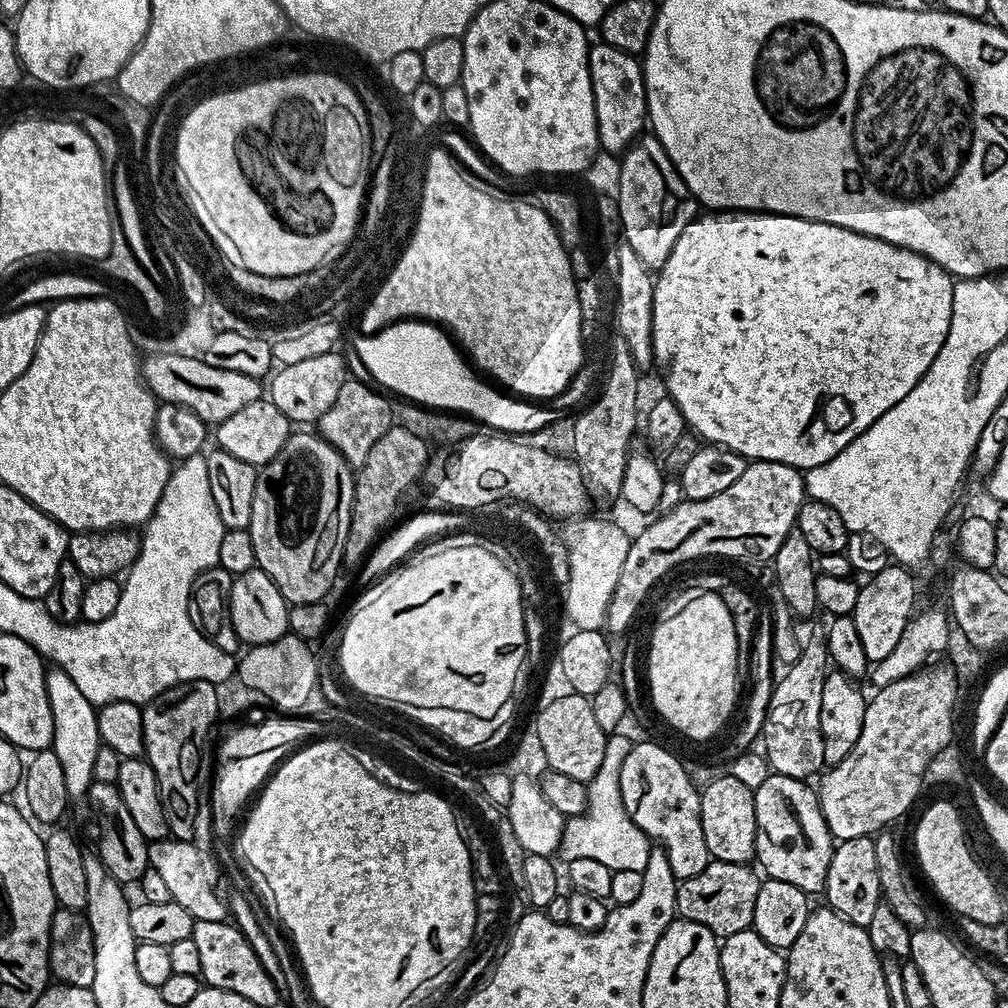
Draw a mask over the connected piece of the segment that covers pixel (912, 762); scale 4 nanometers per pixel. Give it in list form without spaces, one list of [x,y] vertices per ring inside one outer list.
[[[925,666],[913,676],[890,682],[885,688],[876,688],[868,700],[866,714],[862,718],[862,734],[858,734],[854,750],[850,750],[850,754],[846,754],[842,762],[831,765],[819,777],[820,809],[833,841],[872,836],[892,826],[888,824],[894,823],[899,816],[906,815],[908,807],[915,802],[920,787],[926,784],[926,773],[931,760],[940,750],[953,743],[952,711],[956,708],[958,687],[956,670],[952,666],[932,667]]]

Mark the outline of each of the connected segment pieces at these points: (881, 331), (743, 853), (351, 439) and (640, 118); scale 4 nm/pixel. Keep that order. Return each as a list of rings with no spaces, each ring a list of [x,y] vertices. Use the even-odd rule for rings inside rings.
[[[716,210],[711,214],[697,215],[688,223],[686,230],[678,234],[678,242],[674,242],[670,258],[666,258],[654,279],[653,358],[655,367],[664,371],[667,399],[678,406],[685,425],[701,441],[728,448],[743,456],[745,461],[782,462],[801,470],[830,462],[830,458],[837,456],[842,449],[850,446],[850,442],[854,442],[854,438],[878,422],[890,406],[902,402],[902,398],[918,386],[926,370],[930,370],[930,362],[938,358],[942,342],[946,342],[954,306],[954,277],[922,254],[914,254],[902,246],[846,230],[842,226],[755,210]]]
[[[724,776],[702,789],[700,794],[702,834],[711,859],[748,864],[756,855],[754,792],[736,778]]]
[[[349,378],[345,380],[342,390],[338,390],[334,406],[330,406],[330,410],[326,410],[326,414],[322,414],[318,421],[318,435],[330,442],[330,446],[337,448],[352,469],[359,470],[372,447],[380,443],[382,434],[393,427],[392,407],[393,401],[381,398],[368,387],[362,386],[362,382]]]
[[[596,42],[588,49],[588,65],[601,149],[605,153],[623,154],[635,140],[640,139],[648,124],[648,103],[641,61],[629,52],[618,50],[618,46]]]

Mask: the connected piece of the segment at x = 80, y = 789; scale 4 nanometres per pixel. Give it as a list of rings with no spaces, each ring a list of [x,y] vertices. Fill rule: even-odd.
[[[57,666],[49,667],[46,671],[46,698],[50,698],[50,714],[54,714],[54,738],[50,750],[58,754],[69,801],[83,801],[94,783],[94,761],[101,746],[97,705],[89,702],[70,674]]]

